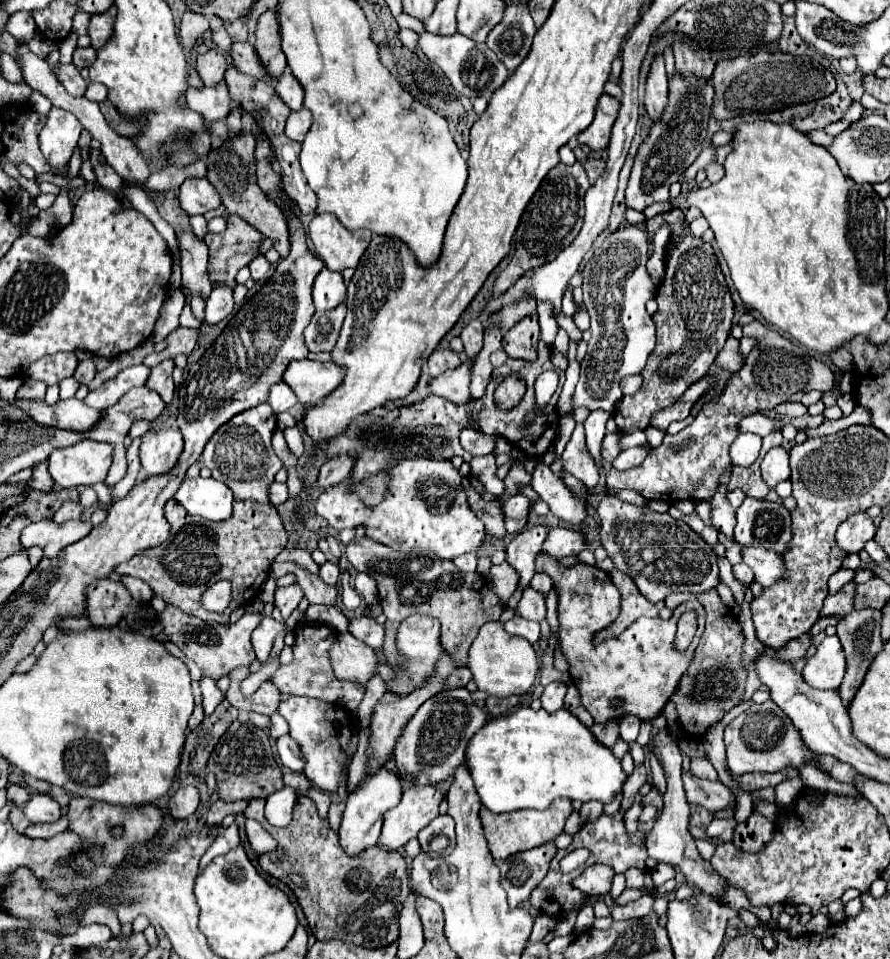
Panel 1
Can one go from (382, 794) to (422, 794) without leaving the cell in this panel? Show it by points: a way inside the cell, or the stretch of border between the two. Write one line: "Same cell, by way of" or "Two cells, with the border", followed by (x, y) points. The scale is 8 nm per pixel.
Two cells, with the border (379, 845), (378, 840), (381, 836), (381, 829), (383, 828), (385, 813), (393, 809), (393, 807), (399, 805), (399, 803), (401, 802), (404, 787)

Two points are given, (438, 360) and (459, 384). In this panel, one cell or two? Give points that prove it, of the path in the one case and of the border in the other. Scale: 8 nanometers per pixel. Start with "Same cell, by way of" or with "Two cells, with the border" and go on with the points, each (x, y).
Two cells, with the border (432, 378), (439, 377), (439, 375), (446, 373), (448, 370), (460, 367), (461, 363), (463, 362), (463, 359)

